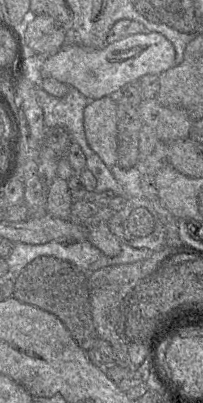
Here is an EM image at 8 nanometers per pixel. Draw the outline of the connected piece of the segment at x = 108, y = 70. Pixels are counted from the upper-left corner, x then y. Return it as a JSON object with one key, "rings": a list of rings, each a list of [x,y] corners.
{"rings":[[[147,31],[122,37],[101,48],[65,44],[57,52],[43,57],[40,81],[54,78],[79,90],[89,101],[104,96],[117,96],[127,83],[144,75],[160,75],[175,66],[174,45],[162,34]]]}

